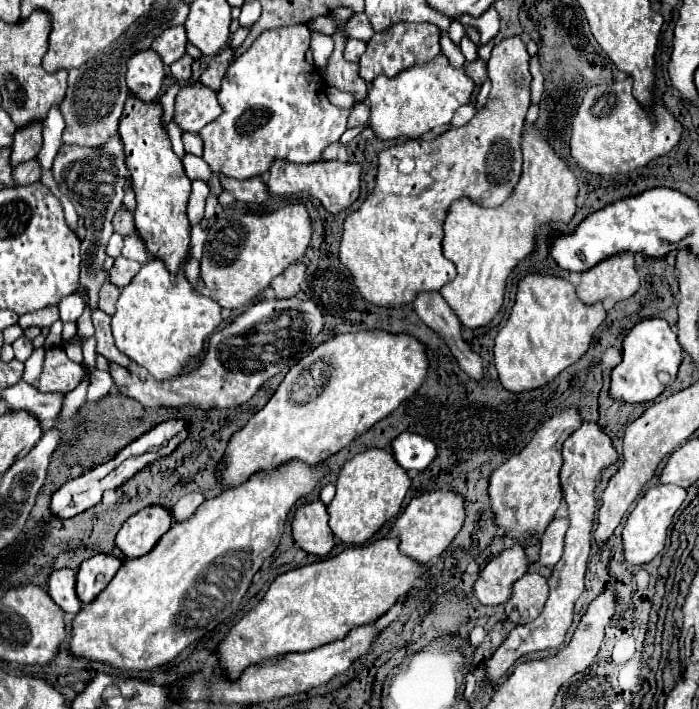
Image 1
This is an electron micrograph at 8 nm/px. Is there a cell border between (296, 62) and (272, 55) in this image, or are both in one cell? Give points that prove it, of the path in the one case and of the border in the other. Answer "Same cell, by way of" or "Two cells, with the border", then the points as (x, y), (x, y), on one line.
Same cell, by way of (278, 69)

